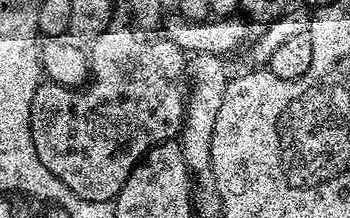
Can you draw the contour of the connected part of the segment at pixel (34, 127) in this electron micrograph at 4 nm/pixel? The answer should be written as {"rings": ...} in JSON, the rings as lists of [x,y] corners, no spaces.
{"rings":[[[112,23],[89,45],[90,78],[79,88],[40,84],[33,95],[31,130],[37,159],[53,171],[73,195],[114,202],[130,173],[154,145],[174,141],[183,129],[189,88],[189,57],[166,35],[148,39],[130,24]]]}

